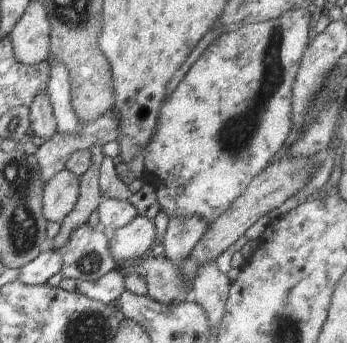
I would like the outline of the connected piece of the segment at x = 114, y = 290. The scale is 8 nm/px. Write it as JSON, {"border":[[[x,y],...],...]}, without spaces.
{"border":[[[115,268],[94,283],[63,277],[59,287],[109,305],[110,302],[117,300],[126,290],[124,280],[125,277],[121,275],[119,269]]]}

